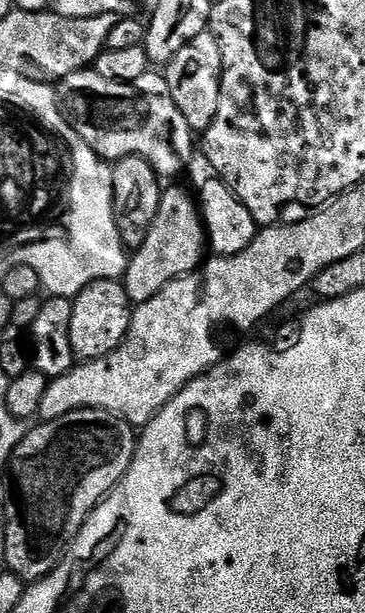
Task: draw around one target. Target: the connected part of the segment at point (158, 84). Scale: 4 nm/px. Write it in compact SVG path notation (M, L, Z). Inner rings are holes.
M94 68L82 69L73 75L65 75L55 85L55 94L59 100L59 109L63 116L89 143L98 157L108 163L114 163L126 157L140 157L153 167L160 178L175 177L191 161L191 148L196 148L197 137L191 132L189 123L185 123L185 115L177 111L177 103L169 95L169 83L166 76L159 71L148 71L141 79L133 79L133 83L113 83L113 79L104 79L97 75Z

